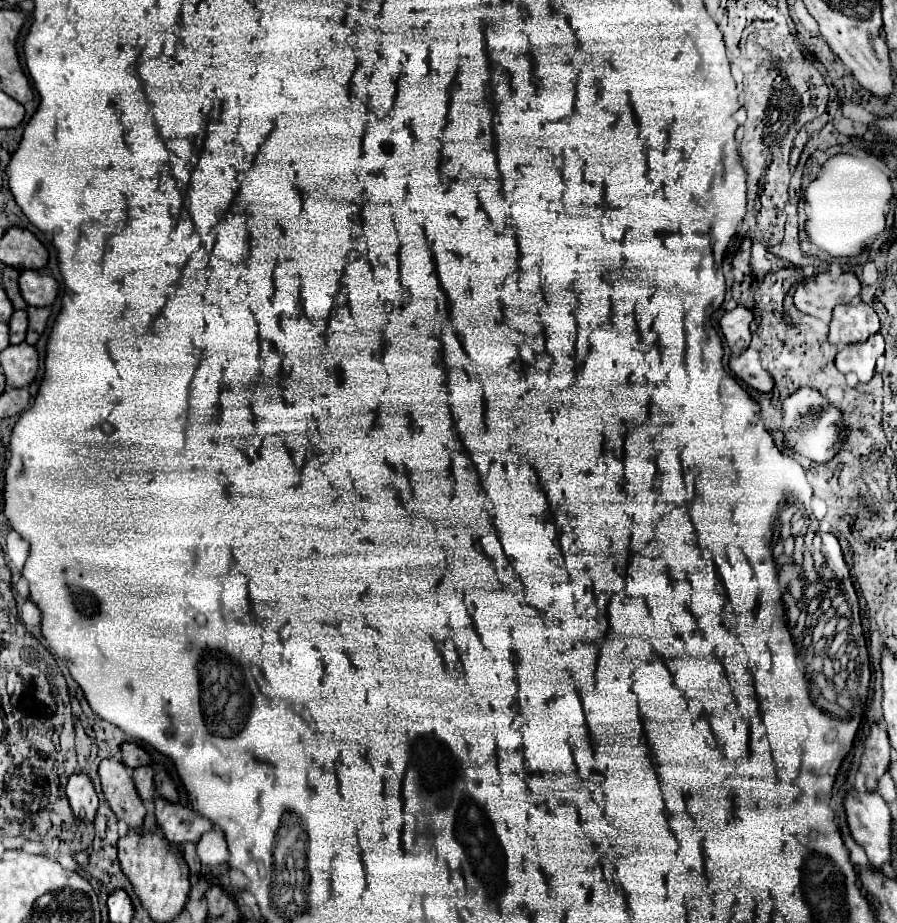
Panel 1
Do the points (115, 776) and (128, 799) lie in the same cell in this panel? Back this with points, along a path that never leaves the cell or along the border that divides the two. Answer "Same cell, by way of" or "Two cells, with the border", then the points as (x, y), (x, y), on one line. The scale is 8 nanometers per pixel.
Same cell, by way of (122, 788)

